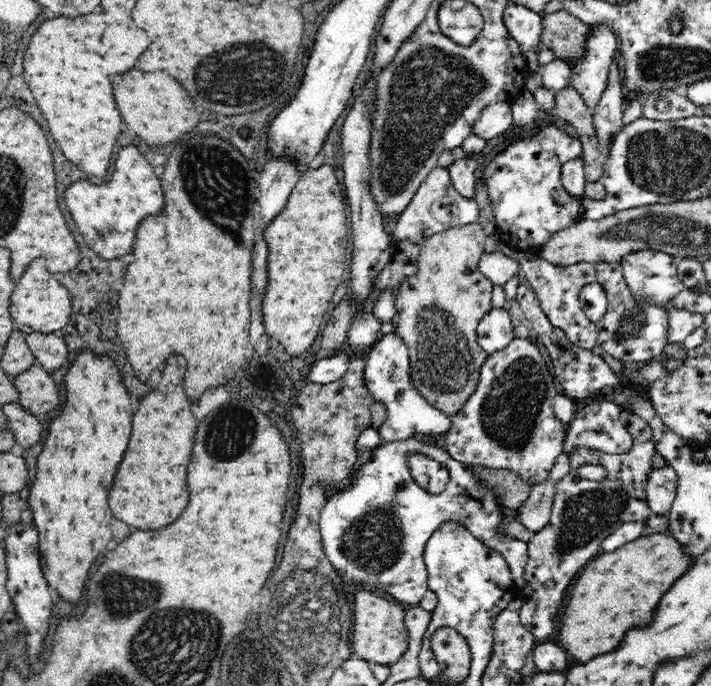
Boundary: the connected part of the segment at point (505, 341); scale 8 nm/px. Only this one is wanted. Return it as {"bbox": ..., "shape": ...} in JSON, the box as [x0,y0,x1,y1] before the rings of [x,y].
{"bbox":[477,308,514,355],"shape":[[[494,308],[486,313],[477,326],[477,341],[488,355],[506,348],[514,334],[511,316],[503,308]]]}

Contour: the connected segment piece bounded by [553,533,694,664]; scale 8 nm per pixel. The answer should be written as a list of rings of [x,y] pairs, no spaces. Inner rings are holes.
[[[667,533],[631,540],[610,554],[592,559],[572,588],[553,641],[579,664],[616,650],[628,630],[652,624],[654,608],[658,608],[668,588],[692,566],[692,560],[684,545]]]

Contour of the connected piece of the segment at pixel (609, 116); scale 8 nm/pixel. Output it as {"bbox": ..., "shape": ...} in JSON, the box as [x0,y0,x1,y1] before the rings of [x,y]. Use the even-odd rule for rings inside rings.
{"bbox":[591,59,626,150],"shape":[[[612,59],[605,91],[591,111],[598,141],[608,150],[613,136],[624,126],[622,113],[625,104],[626,93],[622,86],[622,72],[618,60]]]}

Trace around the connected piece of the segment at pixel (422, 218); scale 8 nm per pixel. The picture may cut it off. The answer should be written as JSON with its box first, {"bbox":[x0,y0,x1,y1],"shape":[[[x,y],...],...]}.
{"bbox":[391,166,479,246],"shape":[[[438,166],[420,184],[406,210],[402,212],[398,224],[394,226],[391,238],[394,244],[412,243],[421,246],[431,235],[449,230],[450,228],[472,225],[479,220],[478,204],[472,198],[464,198],[453,187],[448,169]]]}

